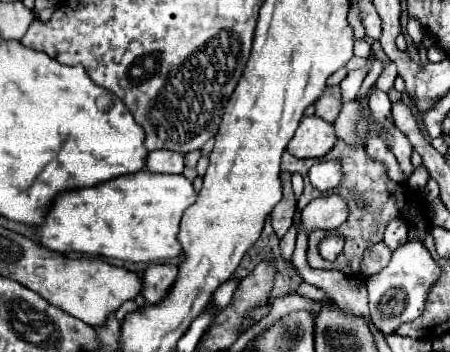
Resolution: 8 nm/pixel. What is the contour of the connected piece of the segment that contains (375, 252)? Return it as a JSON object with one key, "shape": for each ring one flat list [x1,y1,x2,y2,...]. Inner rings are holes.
{"shape":[[378,242,374,246,370,246,360,262,360,274,364,278,370,278,374,274,378,274,382,268,386,268,386,262,390,262,390,248,384,242]]}

